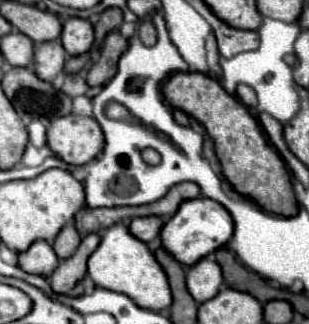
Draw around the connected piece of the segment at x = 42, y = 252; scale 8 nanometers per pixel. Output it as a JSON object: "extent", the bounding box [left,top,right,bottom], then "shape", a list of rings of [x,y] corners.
{"extent":[19,241,59,277],"shape":[[[35,241],[35,245],[19,253],[19,267],[27,273],[51,277],[57,263],[59,263],[59,257],[47,241]]]}

